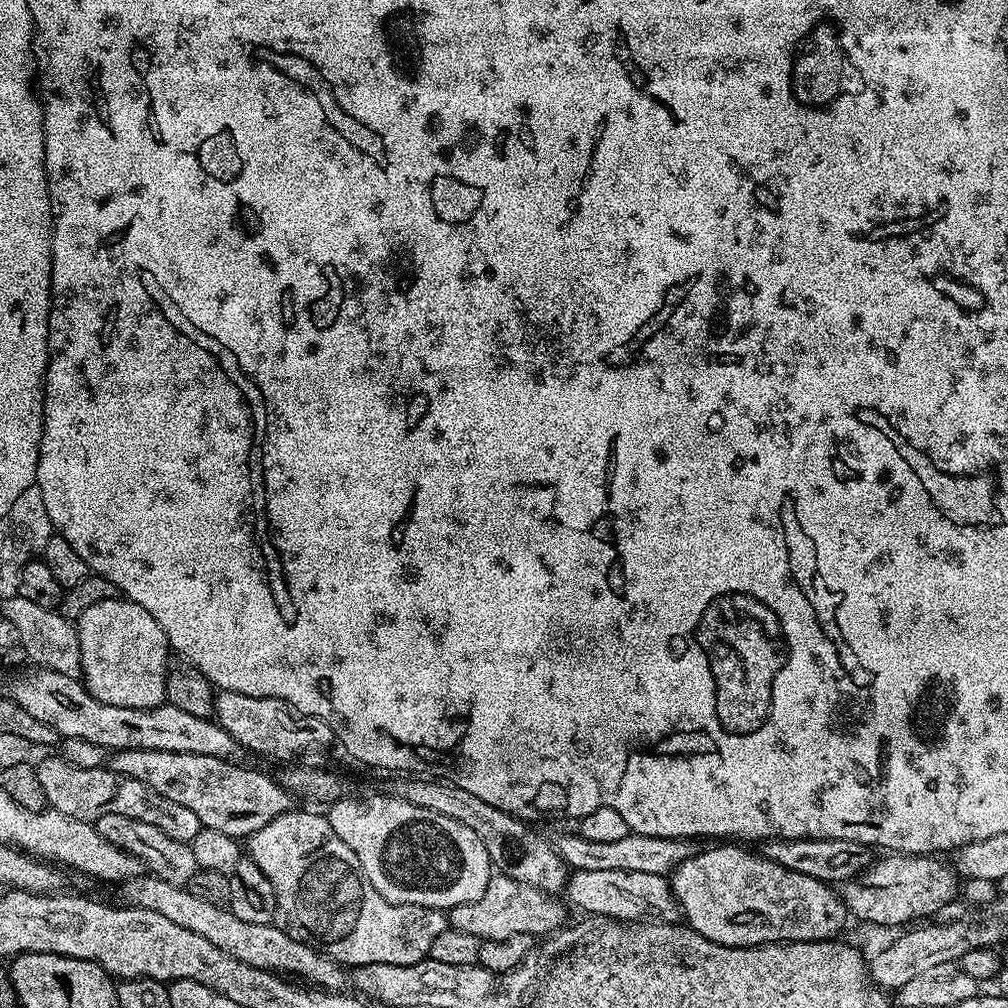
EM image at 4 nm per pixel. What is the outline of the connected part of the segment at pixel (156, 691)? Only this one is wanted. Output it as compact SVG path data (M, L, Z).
M133 600L97 602L75 621L82 683L98 702L127 708L156 708L166 700L170 667L168 639L154 618Z

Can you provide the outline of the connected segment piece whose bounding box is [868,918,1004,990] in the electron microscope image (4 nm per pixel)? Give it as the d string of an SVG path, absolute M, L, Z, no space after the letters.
M954 918L942 921L944 922L942 924L932 924L930 926L924 924L907 929L905 931L907 932L906 934L898 937L888 946L884 947L873 959L872 957L869 959L869 977L871 981L885 990L897 990L908 983L909 980L913 980L915 975L922 974L923 971L930 970L931 967L959 961L959 958L970 949L991 948L999 945L998 942L1004 934L1002 928L1004 926L999 921L993 920L994 922L986 924L984 922L970 922L964 919L965 918Z

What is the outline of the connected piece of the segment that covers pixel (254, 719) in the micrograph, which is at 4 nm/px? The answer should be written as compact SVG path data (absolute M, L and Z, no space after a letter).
M216 692L214 709L216 723L240 744L241 749L258 752L272 760L292 762L295 756L304 756L307 752L320 752L334 744L332 728L322 718L305 712L297 712L284 700L275 700L269 696L251 696L237 692Z

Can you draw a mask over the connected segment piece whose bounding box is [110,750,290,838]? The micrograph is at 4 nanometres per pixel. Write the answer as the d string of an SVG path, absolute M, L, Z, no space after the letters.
M122 750L112 752L110 767L113 772L122 774L126 778L138 778L138 782L146 782L146 786L158 790L165 798L187 806L198 814L201 825L210 830L222 830L222 834L230 834L237 838L253 836L262 826L282 813L289 811L290 794L280 785L279 779L267 776L256 768L243 768L240 762L210 758L202 754L174 754L170 750Z

